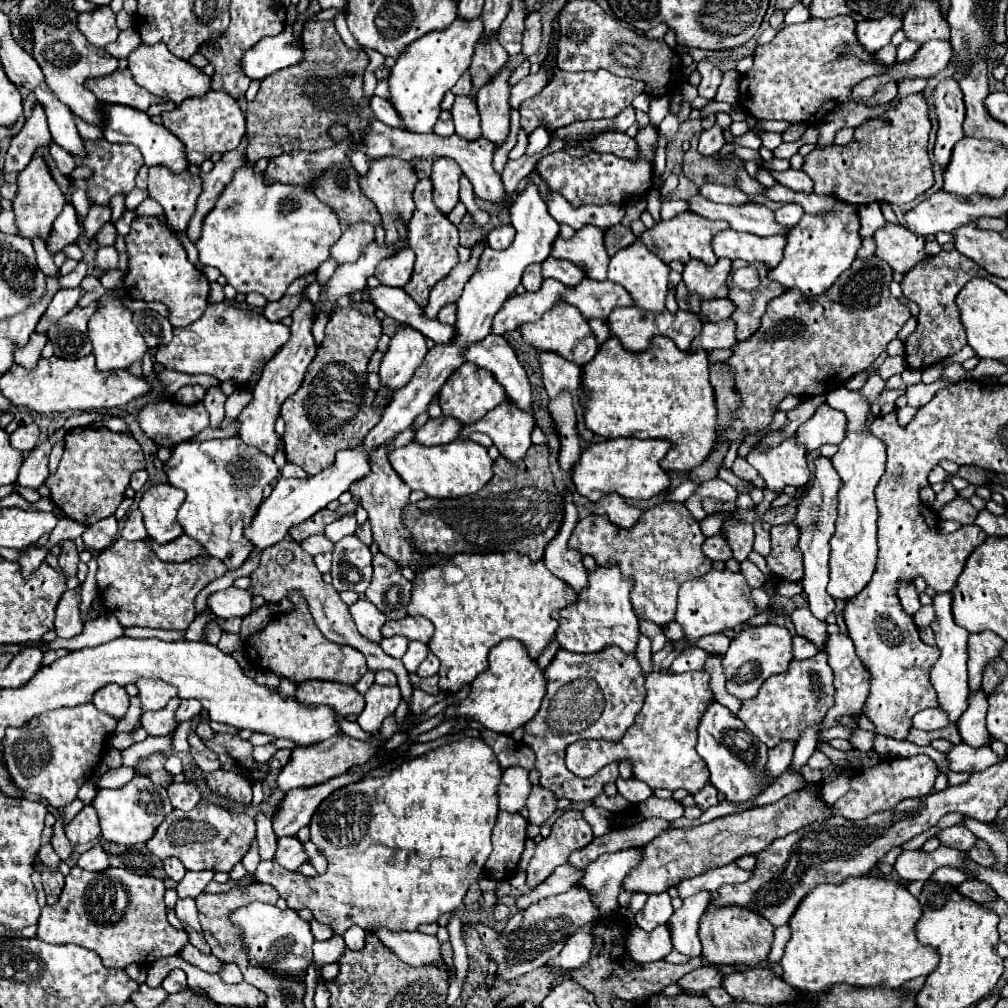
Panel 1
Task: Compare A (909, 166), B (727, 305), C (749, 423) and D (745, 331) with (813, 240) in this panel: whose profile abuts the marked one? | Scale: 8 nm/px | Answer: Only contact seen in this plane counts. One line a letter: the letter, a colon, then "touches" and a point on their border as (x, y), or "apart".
A: touches (848, 203)
B: apart
C: touches (826, 289)
D: touches (775, 281)

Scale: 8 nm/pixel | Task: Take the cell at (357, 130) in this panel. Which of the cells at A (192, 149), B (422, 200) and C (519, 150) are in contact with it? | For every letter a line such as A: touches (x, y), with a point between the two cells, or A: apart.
A: touches (244, 126)
B: apart
C: apart

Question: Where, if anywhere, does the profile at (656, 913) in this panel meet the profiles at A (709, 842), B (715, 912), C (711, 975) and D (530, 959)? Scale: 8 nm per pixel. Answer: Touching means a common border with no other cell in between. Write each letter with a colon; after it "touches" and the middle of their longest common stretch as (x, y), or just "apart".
A: touches (657, 893)
B: apart
C: apart
D: apart

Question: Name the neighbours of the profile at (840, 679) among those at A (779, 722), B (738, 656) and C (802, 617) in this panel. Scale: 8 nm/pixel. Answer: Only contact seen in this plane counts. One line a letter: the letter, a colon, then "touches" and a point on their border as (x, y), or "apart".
A: touches (832, 682)
B: apart
C: touches (826, 642)

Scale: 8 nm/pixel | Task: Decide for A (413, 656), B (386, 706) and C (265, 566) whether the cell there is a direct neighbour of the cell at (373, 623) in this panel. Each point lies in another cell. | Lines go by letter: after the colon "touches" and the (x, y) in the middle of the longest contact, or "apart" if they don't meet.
A: apart
B: apart
C: touches (357, 629)

